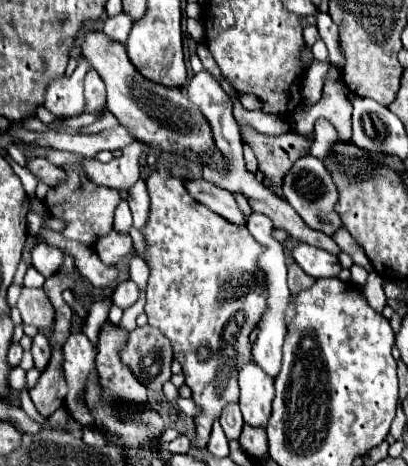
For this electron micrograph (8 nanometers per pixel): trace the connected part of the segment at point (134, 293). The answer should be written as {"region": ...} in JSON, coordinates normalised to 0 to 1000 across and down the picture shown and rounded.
{"region":[[[316,599],[316,603],[292,607],[292,612],[277,620],[272,642],[277,642],[277,650],[292,655],[297,663],[311,663],[311,659],[321,659],[321,655],[341,642],[341,629],[346,629],[341,612]]]}

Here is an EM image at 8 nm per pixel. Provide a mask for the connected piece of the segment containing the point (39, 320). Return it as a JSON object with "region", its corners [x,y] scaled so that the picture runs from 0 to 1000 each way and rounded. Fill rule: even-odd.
{"region":[[[56,616],[42,663],[56,680],[61,697],[81,697],[91,706],[110,706],[130,693],[130,659],[105,620],[66,620]]]}

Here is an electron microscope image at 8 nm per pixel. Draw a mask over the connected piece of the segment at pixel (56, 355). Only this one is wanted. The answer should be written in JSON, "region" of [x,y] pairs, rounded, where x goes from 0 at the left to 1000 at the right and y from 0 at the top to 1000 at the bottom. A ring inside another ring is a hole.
{"region":[[[135,749],[110,796],[100,800],[91,826],[76,835],[76,856],[96,882],[96,891],[120,895],[140,878],[154,873],[154,852],[164,848],[164,826],[154,813],[154,758]]]}

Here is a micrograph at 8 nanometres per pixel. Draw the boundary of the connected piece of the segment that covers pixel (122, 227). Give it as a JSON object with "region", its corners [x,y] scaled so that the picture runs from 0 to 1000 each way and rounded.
{"region":[[[297,431],[292,448],[282,448],[282,496],[287,500],[316,500],[321,487],[326,487],[321,448],[316,448],[311,431]]]}

